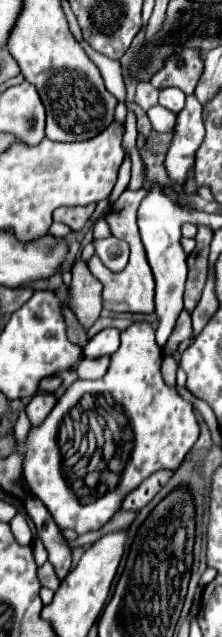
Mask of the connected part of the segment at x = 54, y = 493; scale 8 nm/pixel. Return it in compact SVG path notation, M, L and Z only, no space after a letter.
M136 321L122 331L120 349L112 355L110 367L98 381L74 381L58 399L42 425L32 427L24 445L24 479L62 529L74 529L78 535L100 529L120 507L122 499L158 469L176 469L198 439L194 409L174 387L166 385L160 373L164 349L156 345L154 327L148 321Z

